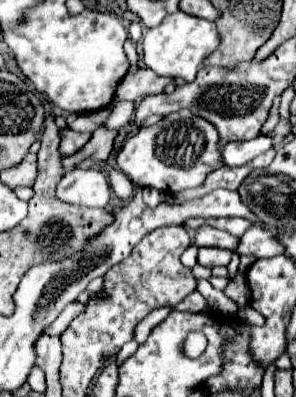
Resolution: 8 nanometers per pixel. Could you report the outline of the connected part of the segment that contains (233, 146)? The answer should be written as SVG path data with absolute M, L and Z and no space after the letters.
M260 134L254 140L246 140L246 142L230 142L222 148L222 156L226 166L244 166L250 160L254 160L258 154L266 152L272 148L272 138Z

